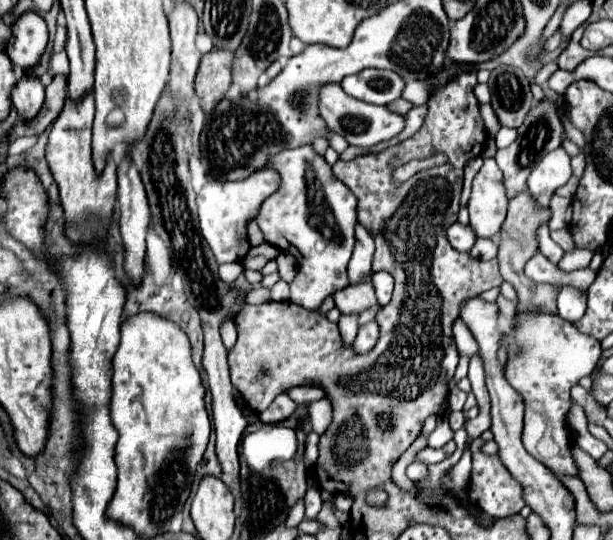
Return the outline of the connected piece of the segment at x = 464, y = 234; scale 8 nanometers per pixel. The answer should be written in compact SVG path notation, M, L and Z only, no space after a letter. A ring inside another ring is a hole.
M454 223L452 227L448 227L448 241L456 251L468 251L474 245L476 235L472 233L470 227L462 227L460 223Z

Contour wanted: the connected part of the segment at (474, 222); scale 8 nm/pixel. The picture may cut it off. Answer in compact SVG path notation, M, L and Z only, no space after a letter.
M492 157L484 159L482 169L474 177L472 193L468 199L470 227L478 237L494 237L506 217L508 199L504 197L504 185L500 169Z

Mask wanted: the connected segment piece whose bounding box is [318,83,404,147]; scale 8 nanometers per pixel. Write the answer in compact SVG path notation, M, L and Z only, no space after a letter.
M326 83L320 85L318 89L318 109L320 109L320 117L324 119L326 127L338 135L342 135L350 145L360 145L360 147L370 147L376 145L380 141L388 141L394 135L398 135L404 127L404 119L402 115L396 115L392 111L388 111L386 107L378 107L378 105L368 105L364 101L358 101L354 97L348 97L340 85L334 83Z

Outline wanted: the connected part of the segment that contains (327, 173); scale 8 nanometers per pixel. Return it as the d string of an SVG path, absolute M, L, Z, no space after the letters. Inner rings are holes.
M300 145L296 149L284 149L272 157L268 157L268 167L280 175L280 187L274 191L262 205L256 215L256 223L264 233L264 241L274 245L276 249L290 253L298 261L298 275L290 283L290 301L302 305L304 309L318 309L320 303L338 289L348 285L346 265L354 251L354 227L358 225L356 215L356 197L350 189L346 189L332 173L330 165L318 155L312 145Z

